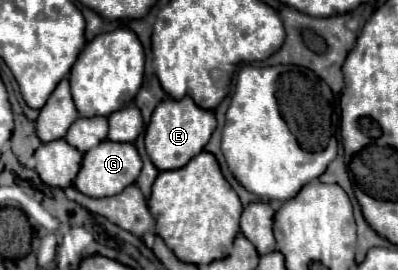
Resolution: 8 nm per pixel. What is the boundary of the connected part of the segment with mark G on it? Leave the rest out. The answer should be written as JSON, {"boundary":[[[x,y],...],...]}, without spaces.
{"boundary":[[[104,139],[98,143],[98,147],[86,151],[82,159],[82,167],[76,175],[74,187],[90,197],[108,197],[120,193],[124,187],[132,185],[142,169],[142,159],[134,147],[134,143],[110,143],[110,139]]]}

